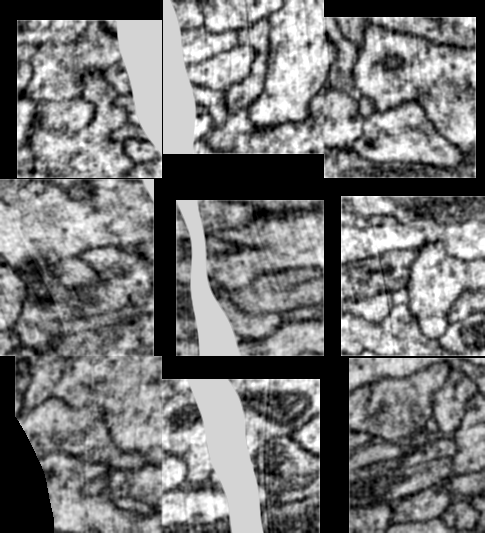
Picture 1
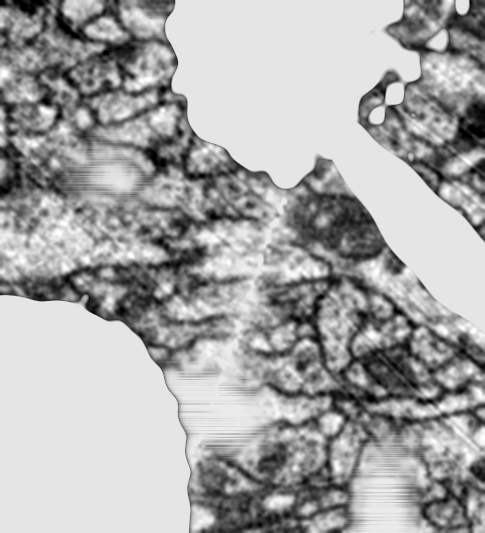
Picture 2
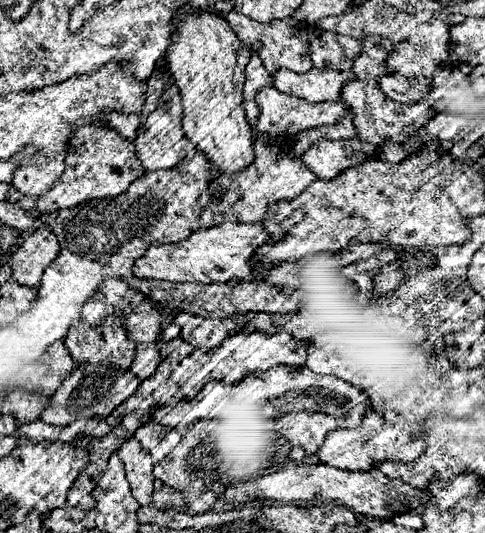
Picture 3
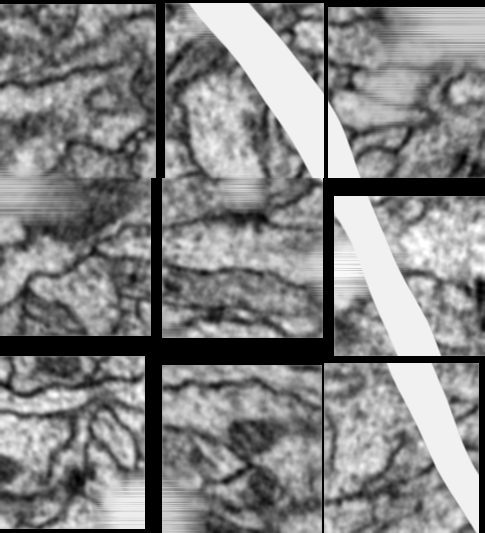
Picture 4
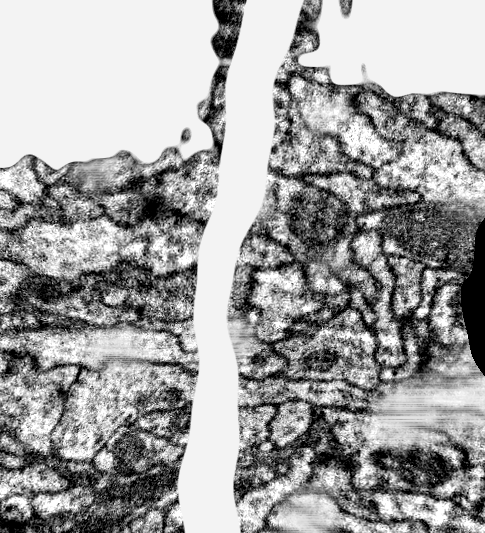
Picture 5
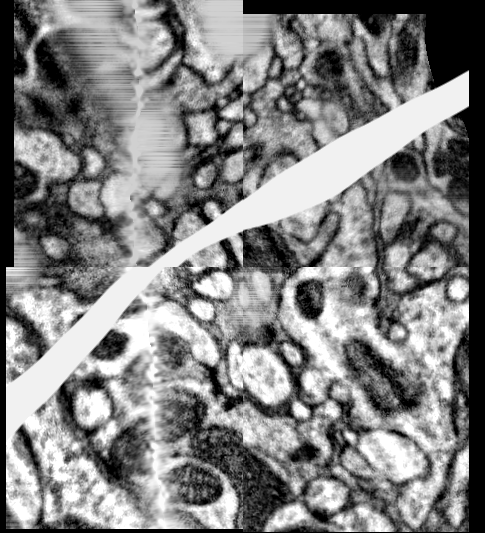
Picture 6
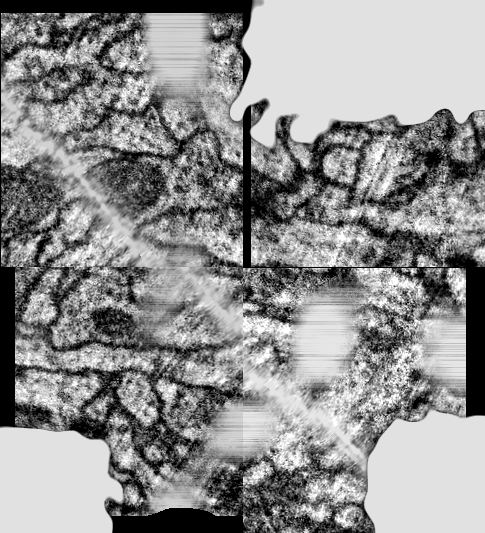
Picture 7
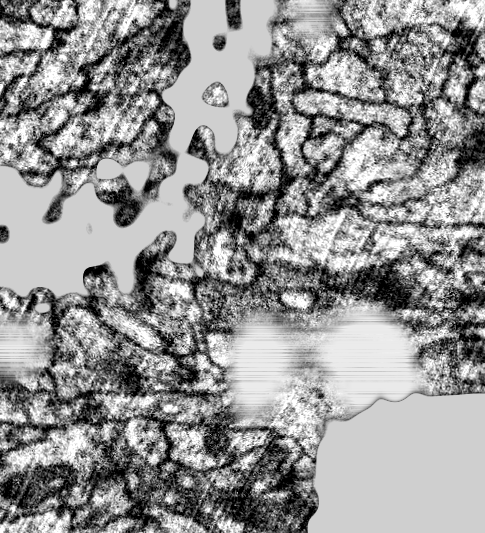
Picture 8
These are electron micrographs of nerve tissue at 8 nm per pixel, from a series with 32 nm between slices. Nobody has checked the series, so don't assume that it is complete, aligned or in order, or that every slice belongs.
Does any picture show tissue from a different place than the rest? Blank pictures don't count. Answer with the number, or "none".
6

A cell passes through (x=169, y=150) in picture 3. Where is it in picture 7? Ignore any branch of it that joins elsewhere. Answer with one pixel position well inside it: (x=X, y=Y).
(x=180, y=115)

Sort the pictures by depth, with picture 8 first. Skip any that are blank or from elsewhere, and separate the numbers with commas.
8, 5, 7, 4, 1, 2, 3

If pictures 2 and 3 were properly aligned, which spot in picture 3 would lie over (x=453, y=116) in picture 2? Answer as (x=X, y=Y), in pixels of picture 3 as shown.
(x=14, y=163)

